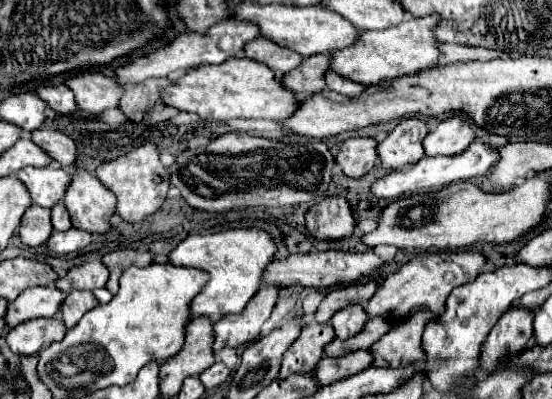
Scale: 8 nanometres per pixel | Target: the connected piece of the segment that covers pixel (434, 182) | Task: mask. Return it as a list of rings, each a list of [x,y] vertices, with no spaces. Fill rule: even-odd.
[[[475,139],[469,149],[461,155],[453,155],[453,157],[421,157],[419,163],[415,163],[413,167],[405,169],[405,171],[393,171],[377,181],[373,181],[371,185],[371,193],[379,199],[399,199],[405,197],[407,193],[429,193],[429,191],[439,191],[449,183],[455,181],[467,181],[467,179],[475,179],[475,177],[485,177],[489,173],[489,167],[493,167],[493,163],[497,161],[497,155],[493,155],[493,147],[485,145],[481,139]]]

